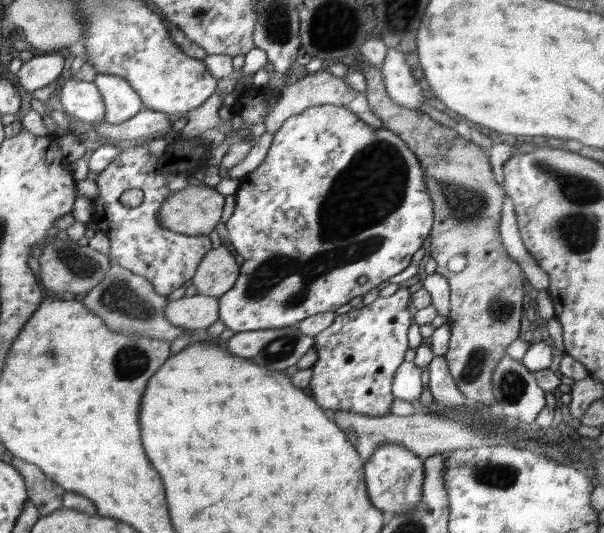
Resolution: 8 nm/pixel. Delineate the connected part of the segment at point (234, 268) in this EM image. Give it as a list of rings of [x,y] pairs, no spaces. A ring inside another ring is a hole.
[[[223,244],[211,249],[201,259],[195,274],[191,277],[198,294],[220,297],[235,284],[240,273],[237,259]]]

